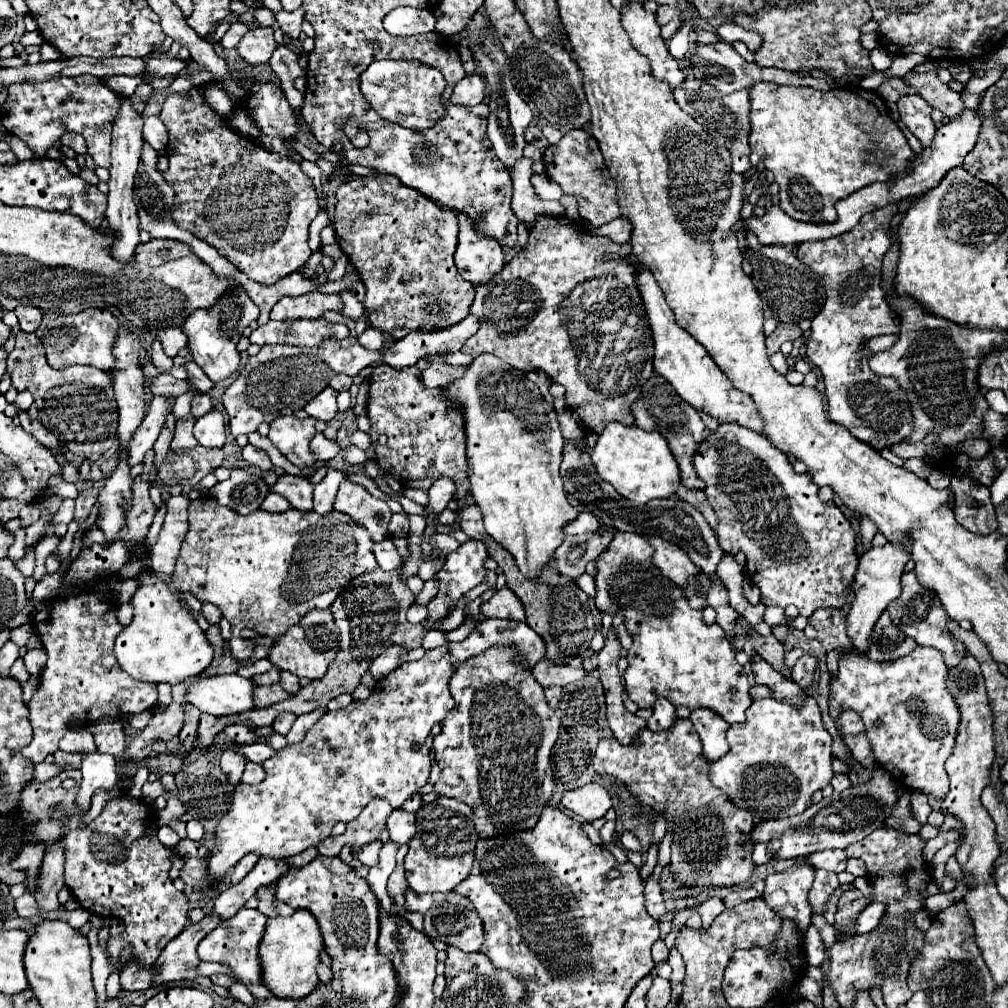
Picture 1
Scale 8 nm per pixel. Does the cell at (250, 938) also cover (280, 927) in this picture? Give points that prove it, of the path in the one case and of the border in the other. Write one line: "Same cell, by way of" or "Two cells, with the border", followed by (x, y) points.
Two cells, with the border (263, 983), (263, 975), (260, 967), (261, 963), (258, 957), (258, 951), (260, 941), (264, 936), (265, 922), (268, 922), (269, 918)

